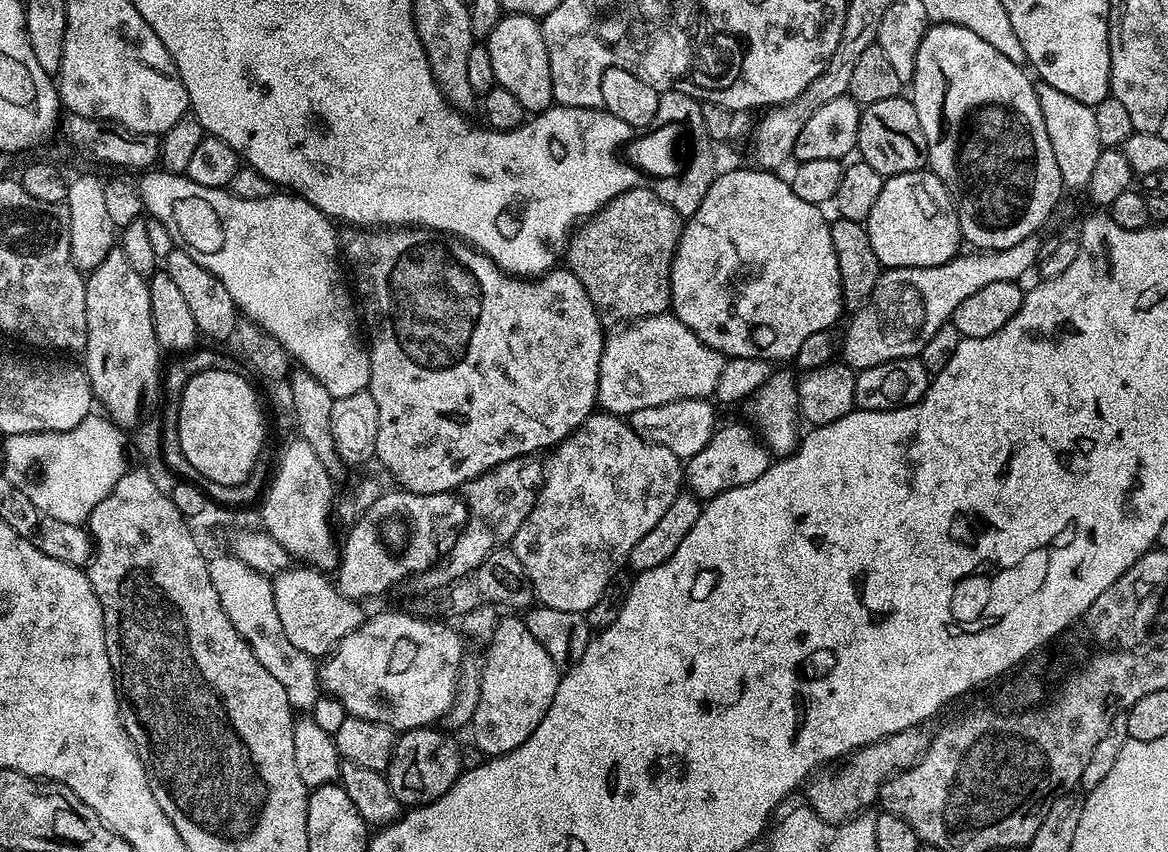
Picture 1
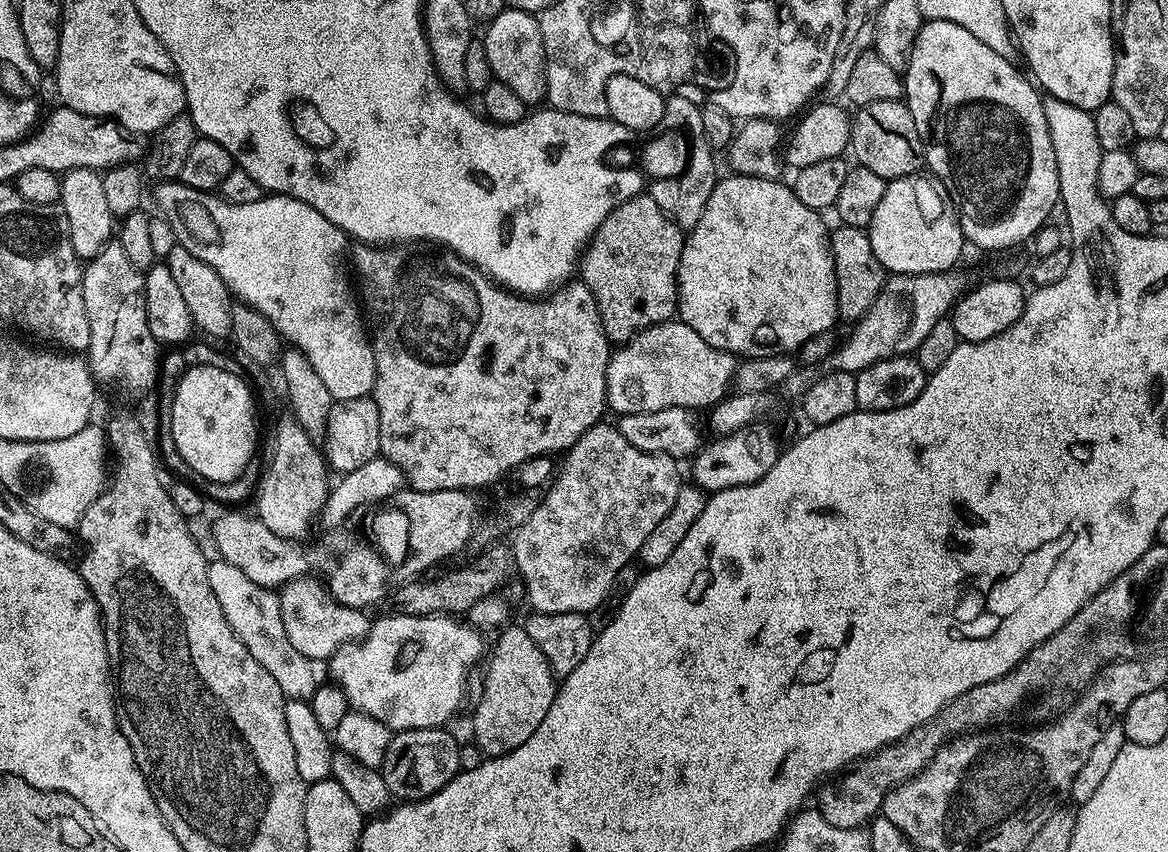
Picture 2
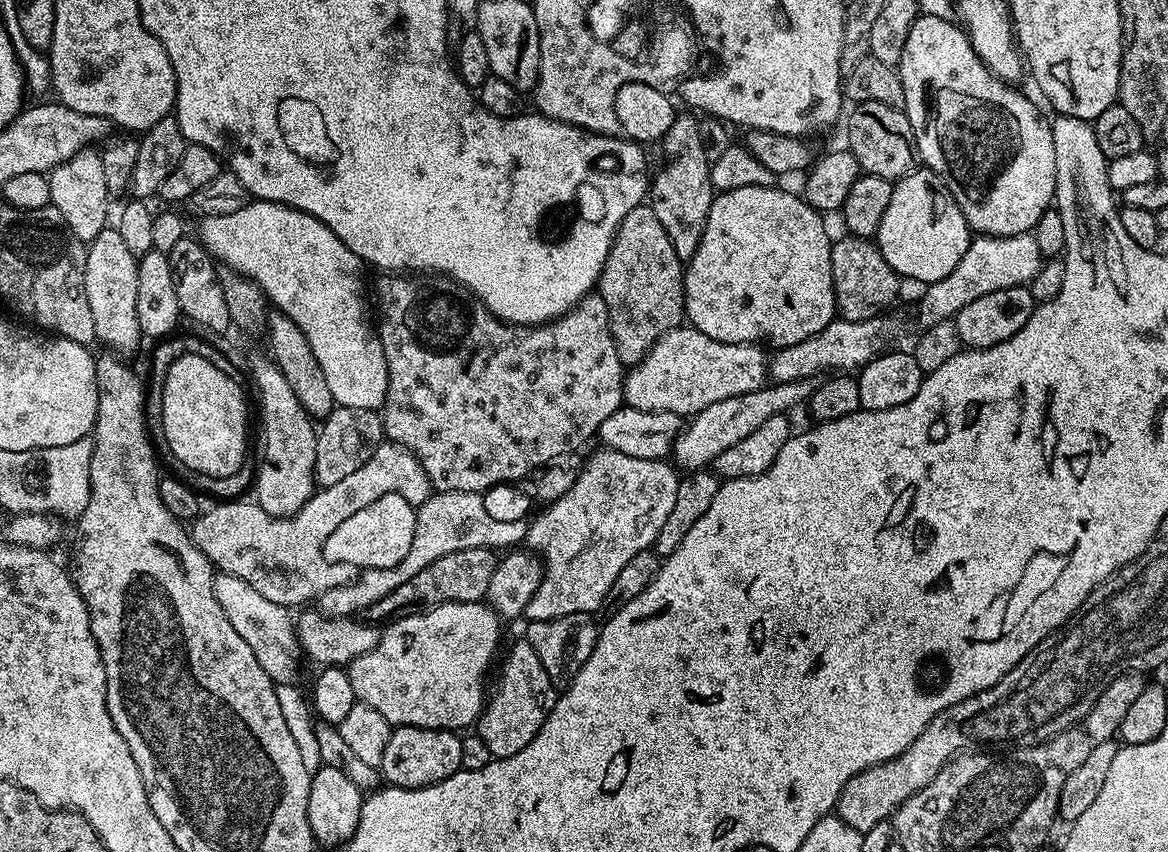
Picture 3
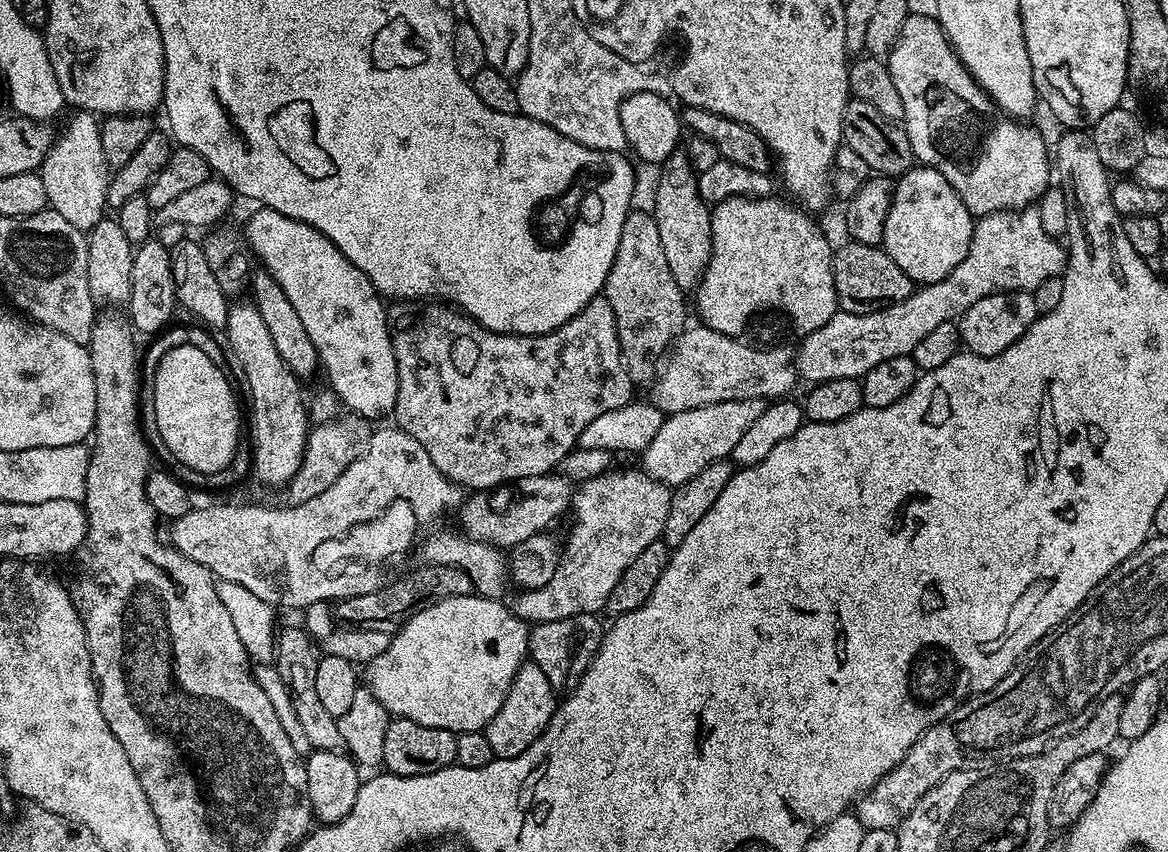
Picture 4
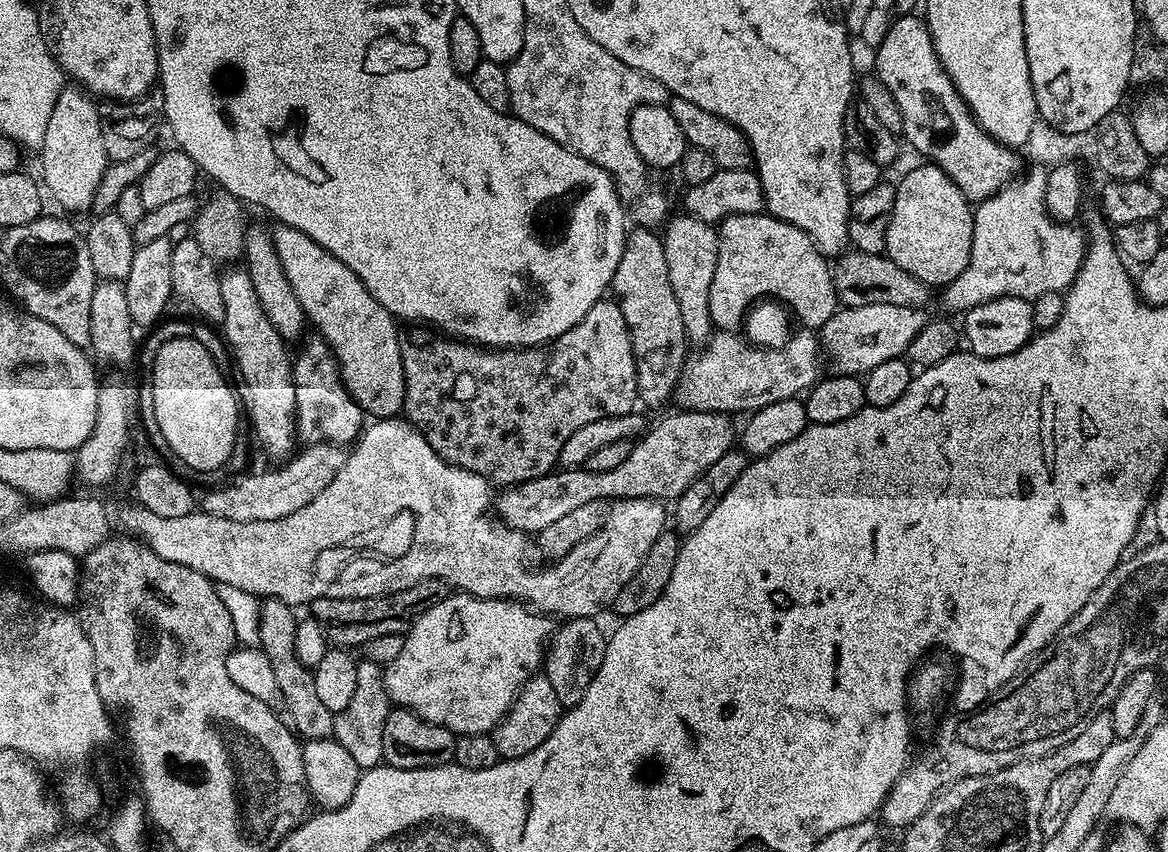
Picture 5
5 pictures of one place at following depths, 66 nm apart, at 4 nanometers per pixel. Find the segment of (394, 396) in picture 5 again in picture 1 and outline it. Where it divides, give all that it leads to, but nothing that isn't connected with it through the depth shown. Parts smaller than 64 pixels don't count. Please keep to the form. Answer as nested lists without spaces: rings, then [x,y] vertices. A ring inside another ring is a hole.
[[[148,170],[141,176],[144,177],[138,180],[138,187],[147,215],[170,230],[175,247],[192,253],[198,266],[210,270],[226,286],[230,298],[234,298],[237,309],[247,319],[266,329],[299,367],[314,374],[330,390],[333,400],[367,389],[370,358],[361,333],[360,336],[356,333],[358,308],[342,267],[342,240],[338,232],[336,236],[337,225],[329,217],[295,194],[273,194],[251,200],[238,198],[230,190],[198,186],[187,174]]]

